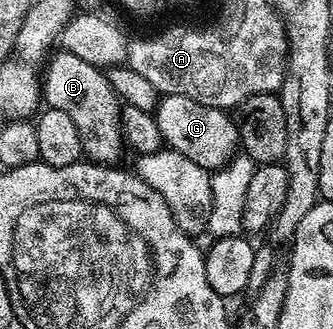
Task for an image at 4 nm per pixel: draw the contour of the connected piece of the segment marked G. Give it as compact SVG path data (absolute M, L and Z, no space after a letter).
M163 96L155 105L155 122L163 135L163 143L168 149L181 154L208 170L226 167L239 148L239 135L234 119L224 109L205 106L184 96Z

